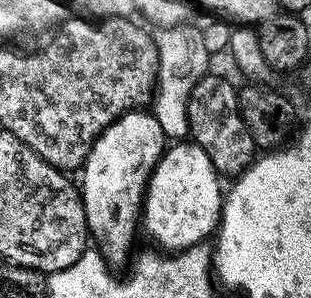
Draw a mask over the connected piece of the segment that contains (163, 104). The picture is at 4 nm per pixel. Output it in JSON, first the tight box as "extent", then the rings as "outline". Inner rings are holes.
{"extent":[151,24,211,140],"outline":[[[182,24],[163,26],[156,31],[157,40],[157,92],[153,95],[151,112],[159,120],[166,139],[185,140],[190,137],[187,106],[197,81],[210,73],[211,55],[203,44],[203,29],[200,25]]]}

